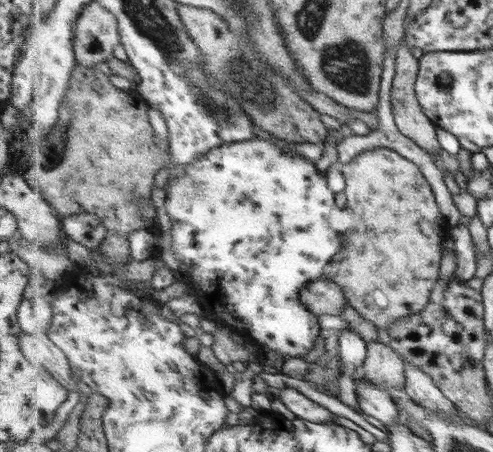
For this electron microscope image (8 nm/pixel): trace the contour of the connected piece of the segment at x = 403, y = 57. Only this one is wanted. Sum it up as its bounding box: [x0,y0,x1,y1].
[392,42,441,155]

